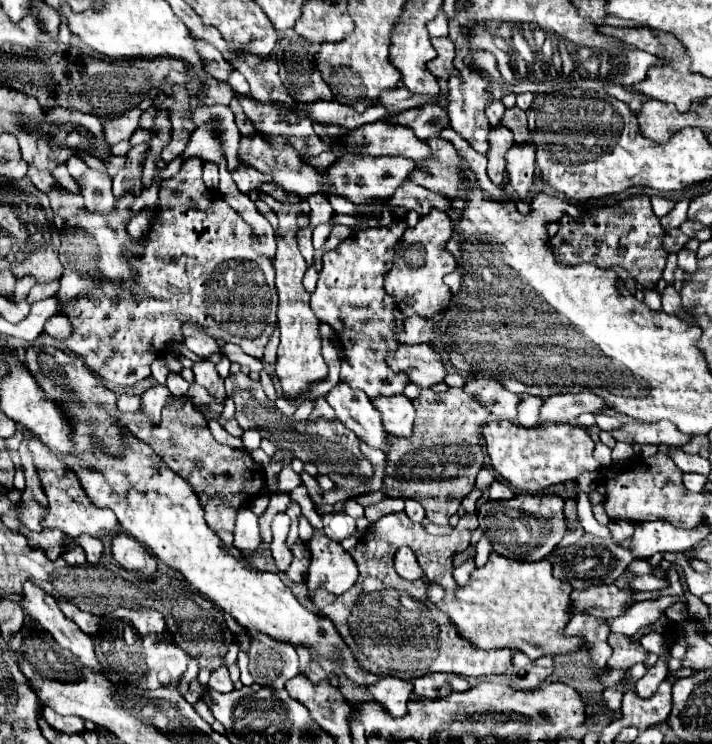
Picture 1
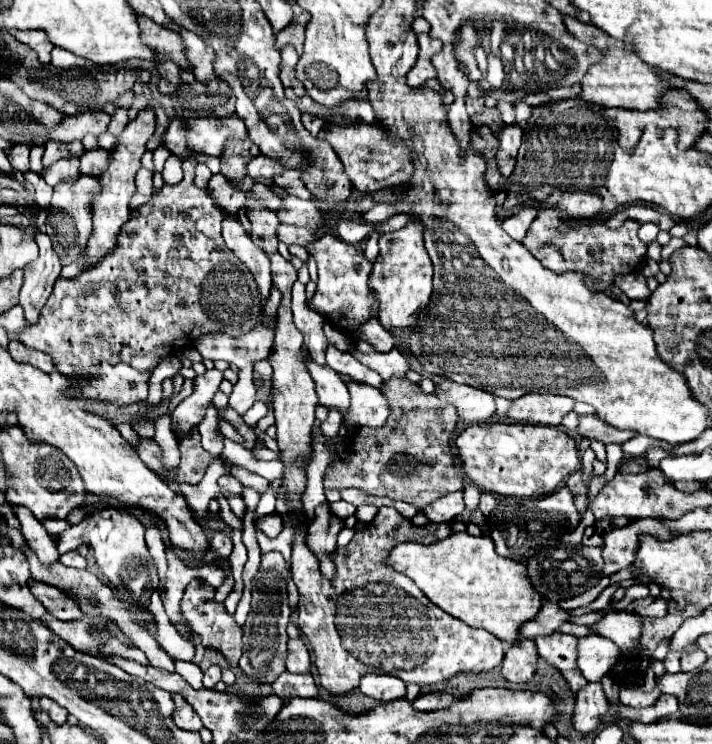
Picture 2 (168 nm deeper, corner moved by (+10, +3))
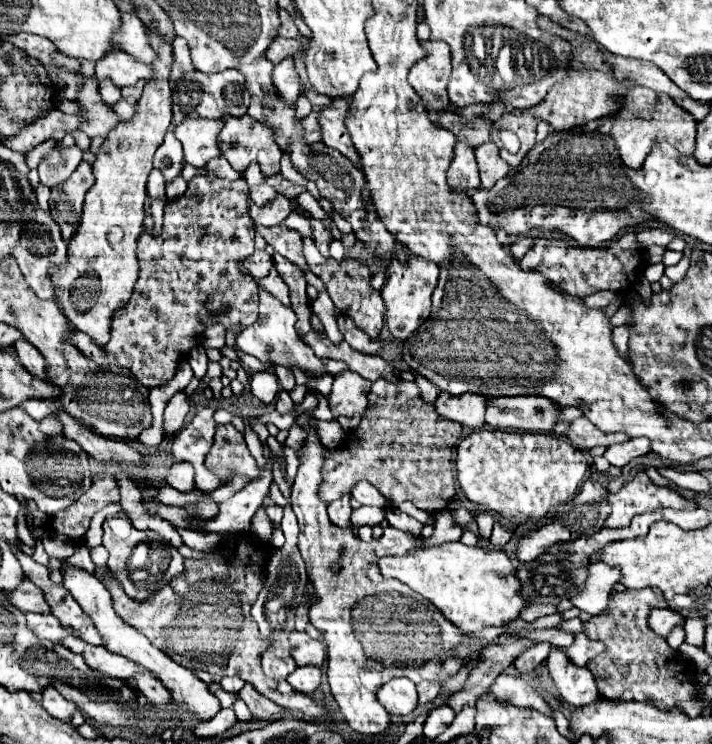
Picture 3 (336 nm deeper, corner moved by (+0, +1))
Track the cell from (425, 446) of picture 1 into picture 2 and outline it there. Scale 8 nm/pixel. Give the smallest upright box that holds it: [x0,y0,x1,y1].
[324,378,464,511]

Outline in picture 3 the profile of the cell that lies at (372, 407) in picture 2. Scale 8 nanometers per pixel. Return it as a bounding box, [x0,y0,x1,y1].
[328,371,370,417]

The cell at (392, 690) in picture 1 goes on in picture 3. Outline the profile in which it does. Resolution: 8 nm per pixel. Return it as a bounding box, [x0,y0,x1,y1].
[378,679,418,715]

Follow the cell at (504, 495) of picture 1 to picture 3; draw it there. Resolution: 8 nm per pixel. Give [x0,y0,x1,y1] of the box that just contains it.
[490,523,510,549]

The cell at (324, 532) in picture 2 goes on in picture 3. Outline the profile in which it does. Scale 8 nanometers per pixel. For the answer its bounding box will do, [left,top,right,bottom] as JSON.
[328,494,352,527]

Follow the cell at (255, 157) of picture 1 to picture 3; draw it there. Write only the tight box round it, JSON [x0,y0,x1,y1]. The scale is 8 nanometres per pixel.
[174,119,222,167]

